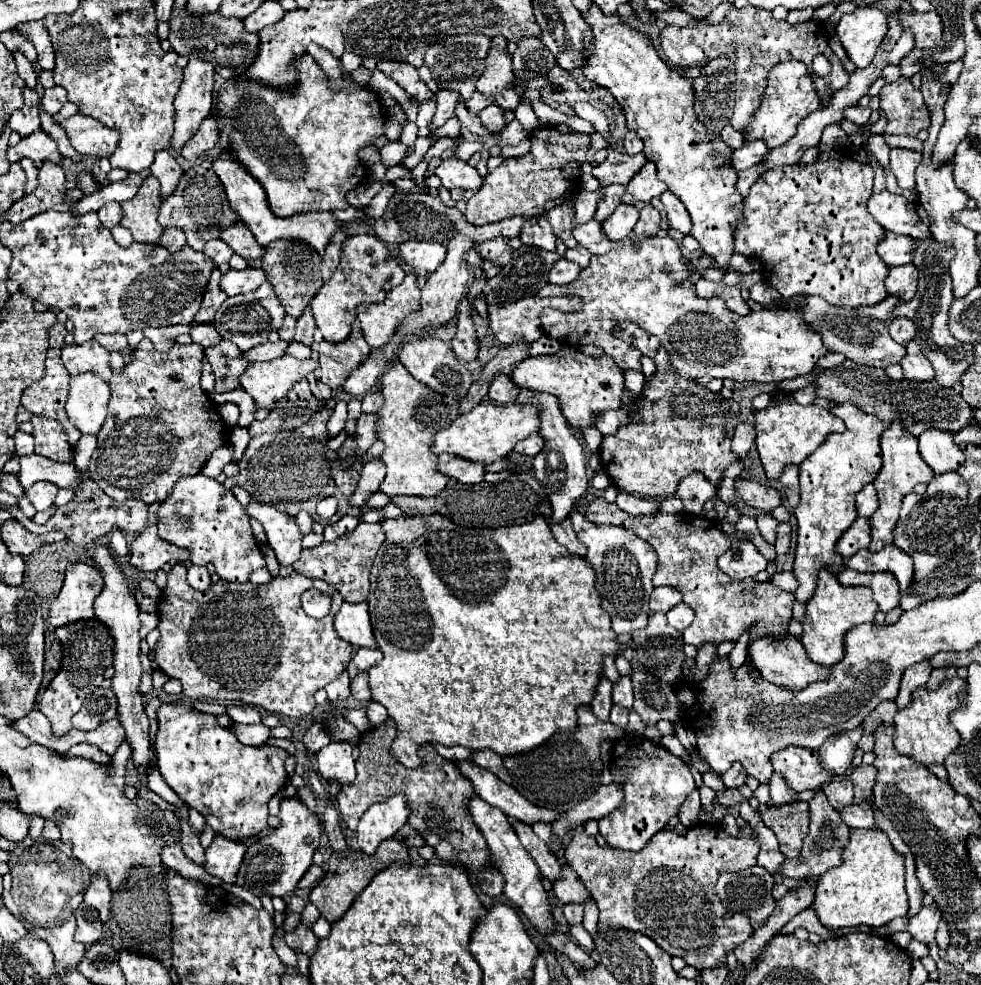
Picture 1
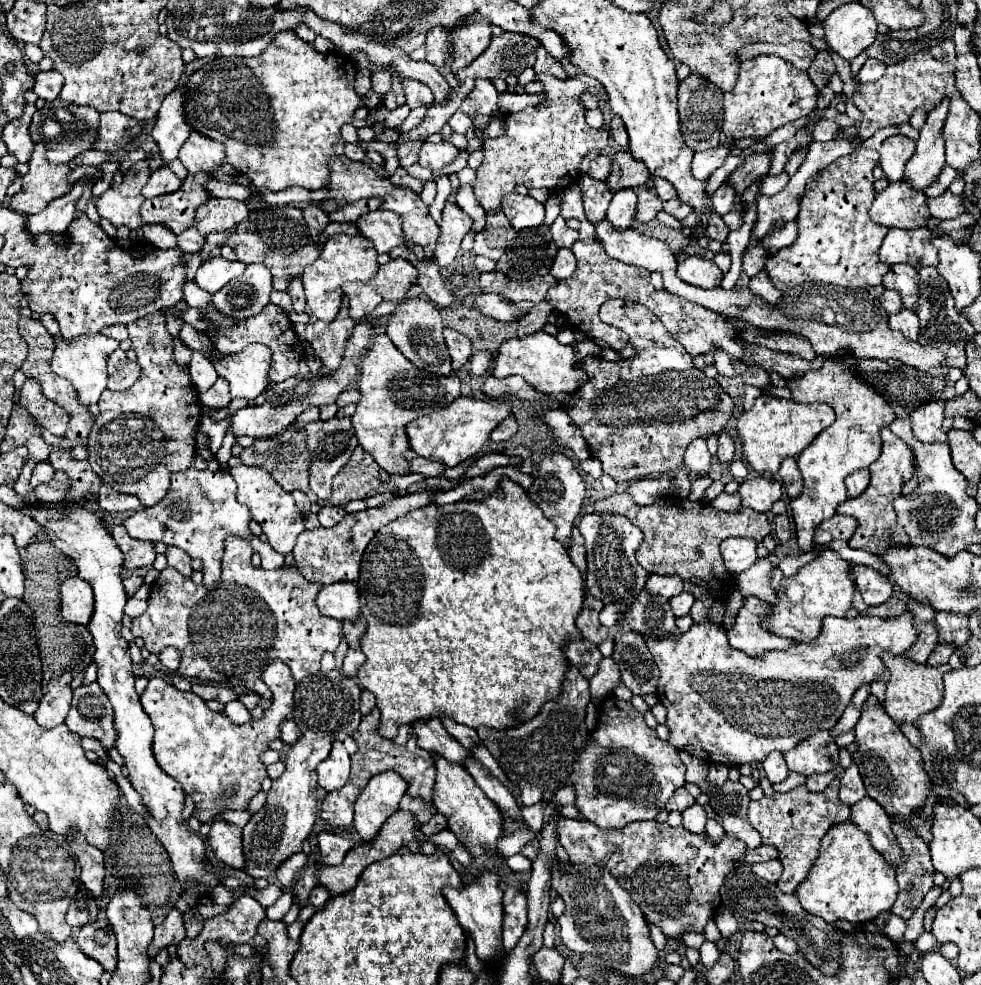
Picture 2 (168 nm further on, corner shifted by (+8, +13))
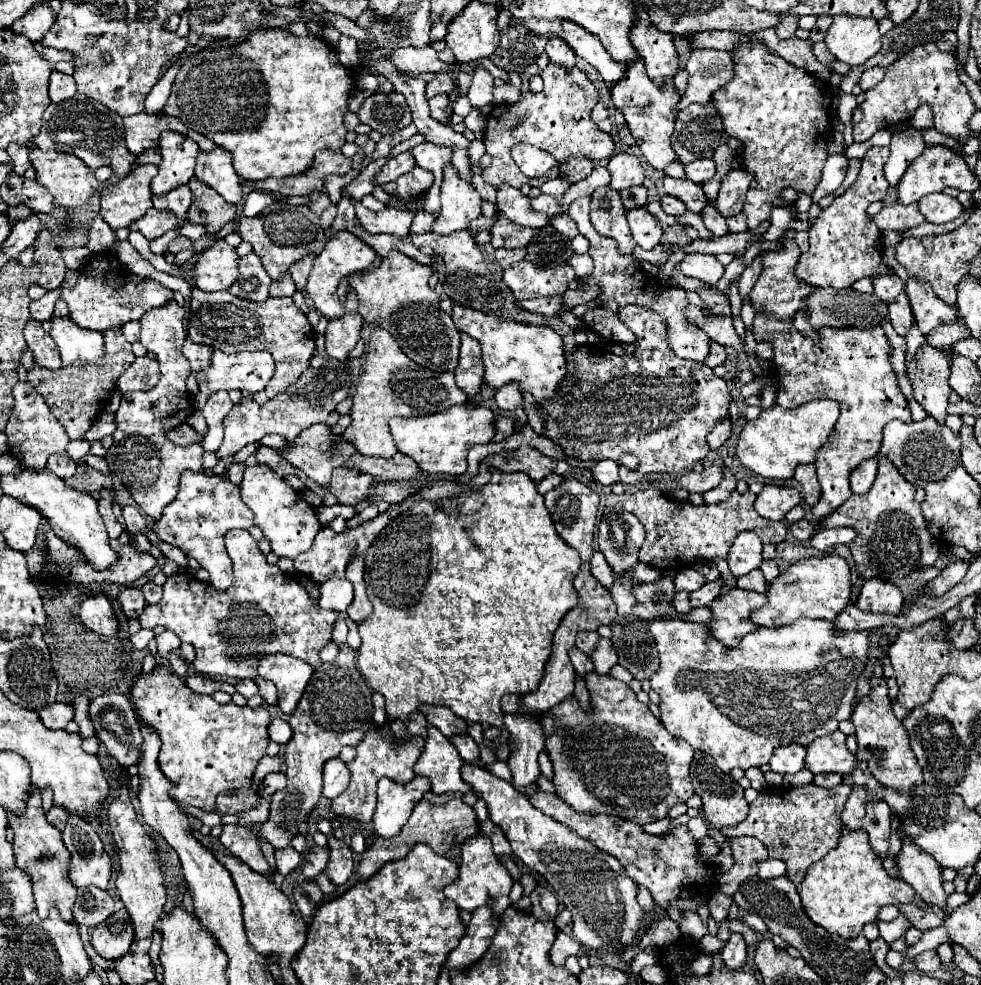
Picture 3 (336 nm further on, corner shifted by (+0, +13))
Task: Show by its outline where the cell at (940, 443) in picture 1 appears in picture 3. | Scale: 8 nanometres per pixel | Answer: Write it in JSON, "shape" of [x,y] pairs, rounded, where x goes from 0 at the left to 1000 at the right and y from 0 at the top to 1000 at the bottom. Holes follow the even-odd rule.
{"shape":[[[942,349],[934,357],[930,370],[924,370],[924,380],[930,388],[934,408],[958,430],[962,430],[966,400],[970,396],[966,390],[968,370],[964,359],[948,349]]]}

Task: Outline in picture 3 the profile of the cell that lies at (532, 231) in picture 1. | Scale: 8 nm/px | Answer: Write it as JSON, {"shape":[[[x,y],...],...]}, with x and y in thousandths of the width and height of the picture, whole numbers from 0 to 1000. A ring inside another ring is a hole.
{"shape":[[[518,187],[510,189],[508,191],[508,197],[506,197],[506,209],[508,213],[522,225],[530,227],[530,229],[542,229],[542,231],[552,231],[557,229],[561,223],[550,217],[550,215],[544,215],[540,211],[540,201],[534,199],[528,191],[522,191]]]}

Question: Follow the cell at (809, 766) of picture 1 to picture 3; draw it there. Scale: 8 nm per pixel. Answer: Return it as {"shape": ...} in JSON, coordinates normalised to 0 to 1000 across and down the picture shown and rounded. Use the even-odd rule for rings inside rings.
{"shape":[[[852,741],[844,747],[832,749],[824,757],[822,780],[828,786],[852,784],[856,788],[862,788],[869,786],[869,782],[873,780],[873,768],[862,759],[862,747]]]}

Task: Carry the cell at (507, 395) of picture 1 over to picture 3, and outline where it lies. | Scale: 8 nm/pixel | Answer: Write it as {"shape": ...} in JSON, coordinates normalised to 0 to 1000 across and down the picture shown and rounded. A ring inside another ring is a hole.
{"shape":[[[518,390],[518,394],[510,394],[506,398],[506,410],[510,416],[518,416],[526,422],[526,432],[524,439],[530,439],[530,435],[536,430],[536,418],[532,412],[532,402],[526,390]]]}

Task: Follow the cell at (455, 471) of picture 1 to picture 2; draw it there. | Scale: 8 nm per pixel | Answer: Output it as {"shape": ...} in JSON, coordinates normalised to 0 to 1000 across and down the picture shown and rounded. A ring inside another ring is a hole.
{"shape":[[[422,457],[414,459],[416,469],[420,471],[420,479],[426,479],[430,483],[449,483],[453,481],[453,469],[444,469],[444,467],[436,467],[432,463],[426,463]]]}

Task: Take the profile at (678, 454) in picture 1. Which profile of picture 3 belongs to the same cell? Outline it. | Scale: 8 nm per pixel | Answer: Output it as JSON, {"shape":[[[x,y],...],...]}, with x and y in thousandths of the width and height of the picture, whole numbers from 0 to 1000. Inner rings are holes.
{"shape":[[[636,311],[632,315],[632,323],[636,329],[648,339],[646,359],[628,361],[624,357],[614,357],[601,349],[587,351],[585,361],[585,382],[583,388],[571,396],[565,404],[550,408],[550,416],[555,420],[555,443],[565,451],[573,453],[579,463],[589,467],[626,467],[632,469],[634,461],[646,461],[652,467],[650,477],[640,477],[632,473],[632,489],[648,491],[665,481],[693,481],[695,477],[703,477],[709,469],[714,469],[724,453],[720,443],[724,435],[728,435],[730,426],[742,422],[744,412],[744,396],[740,388],[726,380],[716,368],[693,365],[681,353],[677,323],[663,313],[652,311]]]}

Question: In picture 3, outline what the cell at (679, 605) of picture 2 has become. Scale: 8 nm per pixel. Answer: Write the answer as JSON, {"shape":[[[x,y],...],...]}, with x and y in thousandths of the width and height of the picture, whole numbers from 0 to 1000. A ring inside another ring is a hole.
{"shape":[[[736,587],[718,593],[714,599],[709,599],[709,601],[703,603],[703,613],[705,613],[707,617],[712,617],[712,615],[722,615],[722,613],[734,603],[736,595],[738,595],[738,589],[736,589]]]}

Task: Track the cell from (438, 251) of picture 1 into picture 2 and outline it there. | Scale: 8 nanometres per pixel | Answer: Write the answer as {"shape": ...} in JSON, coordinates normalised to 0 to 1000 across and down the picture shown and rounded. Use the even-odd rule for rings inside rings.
{"shape":[[[387,213],[375,215],[373,219],[365,221],[367,236],[381,246],[385,258],[396,258],[406,250],[412,250],[412,236],[408,231],[408,221],[400,215],[387,217]]]}

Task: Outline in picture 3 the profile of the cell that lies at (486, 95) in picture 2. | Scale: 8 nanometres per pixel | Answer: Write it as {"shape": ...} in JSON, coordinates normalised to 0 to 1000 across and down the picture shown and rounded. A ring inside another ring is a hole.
{"shape":[[[485,67],[483,69],[483,75],[481,75],[483,83],[479,87],[479,93],[477,93],[477,102],[483,110],[491,110],[495,106],[499,106],[504,99],[502,99],[502,89],[504,89],[504,79],[502,75],[493,69],[493,67]]]}

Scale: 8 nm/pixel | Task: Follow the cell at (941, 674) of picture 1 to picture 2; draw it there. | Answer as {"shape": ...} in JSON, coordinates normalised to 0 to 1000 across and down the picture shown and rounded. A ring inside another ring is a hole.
{"shape":[[[956,654],[956,656],[950,660],[950,664],[948,664],[948,668],[946,668],[944,674],[948,674],[948,676],[966,674],[966,668],[968,668],[968,664],[970,664],[972,660],[975,660],[975,656],[970,656],[970,654]]]}

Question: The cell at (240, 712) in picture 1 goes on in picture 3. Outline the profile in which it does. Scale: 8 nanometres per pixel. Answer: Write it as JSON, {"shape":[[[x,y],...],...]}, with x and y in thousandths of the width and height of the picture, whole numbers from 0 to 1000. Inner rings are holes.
{"shape":[[[194,684],[194,686],[188,688],[188,692],[198,703],[204,703],[204,705],[218,705],[220,701],[228,701],[232,705],[239,705],[239,696],[230,690],[216,690],[216,688],[210,688],[210,686],[204,686],[204,684]]]}

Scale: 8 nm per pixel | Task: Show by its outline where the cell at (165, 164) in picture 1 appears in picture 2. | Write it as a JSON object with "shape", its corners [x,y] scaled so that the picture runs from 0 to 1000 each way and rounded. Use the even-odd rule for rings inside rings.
{"shape":[[[163,169],[153,177],[153,183],[147,189],[145,197],[147,197],[147,201],[173,197],[173,195],[179,195],[183,191],[183,187],[186,187],[186,183],[171,169]]]}

